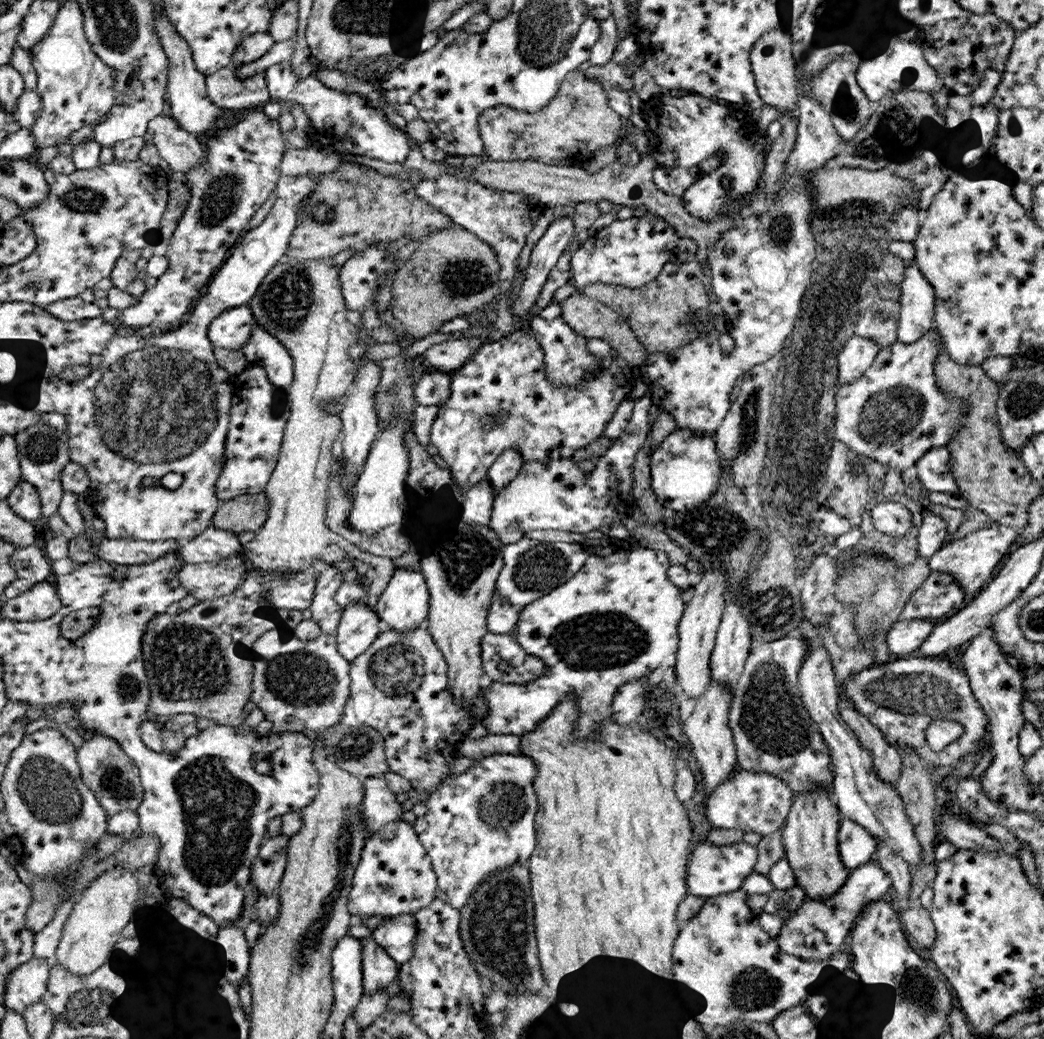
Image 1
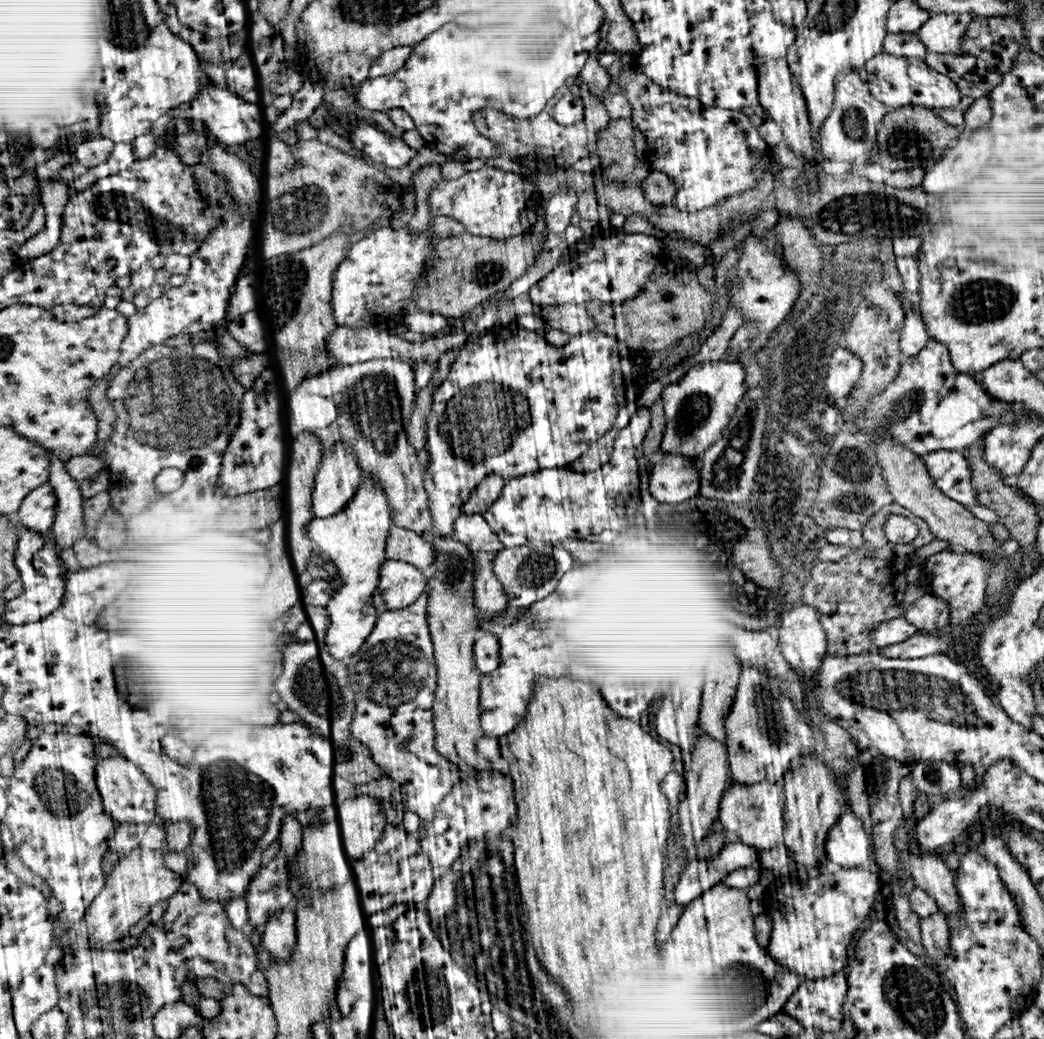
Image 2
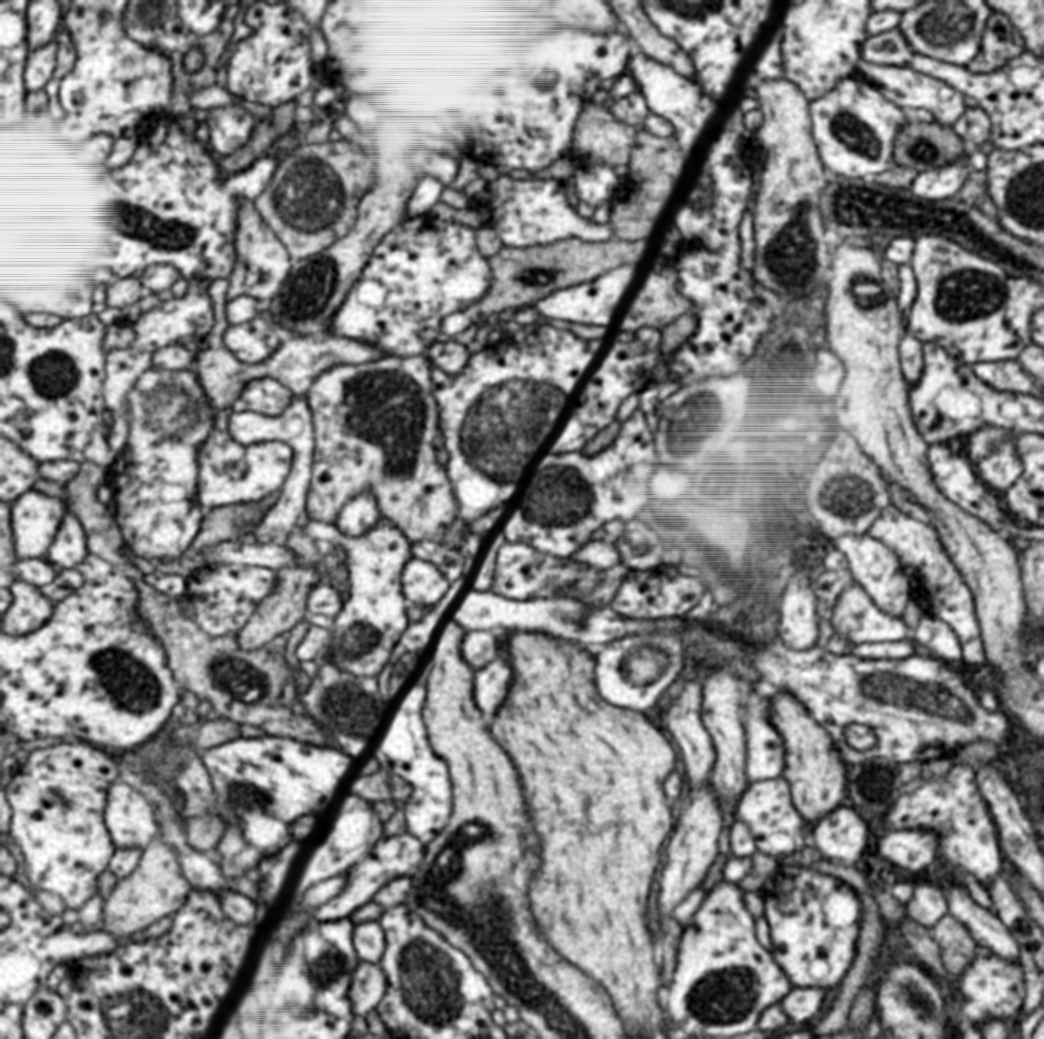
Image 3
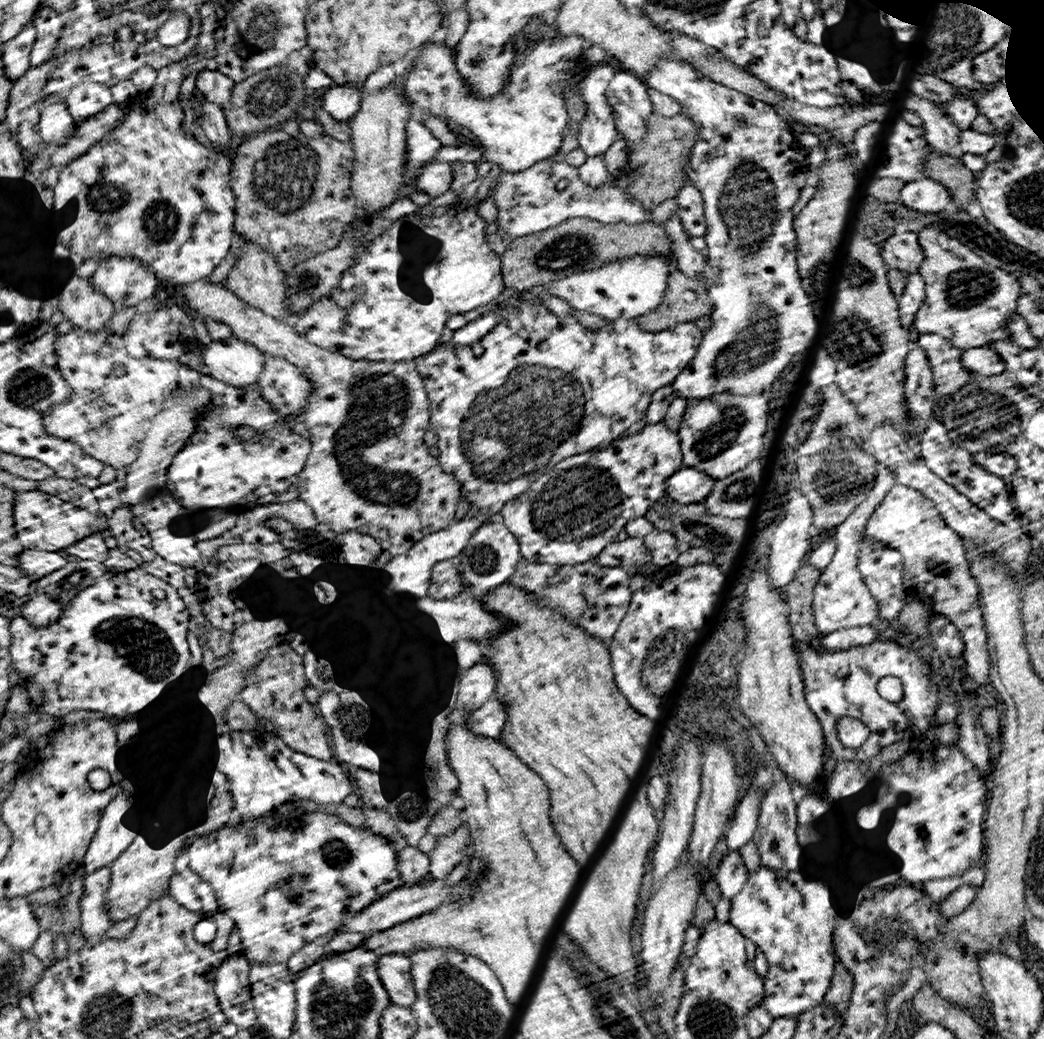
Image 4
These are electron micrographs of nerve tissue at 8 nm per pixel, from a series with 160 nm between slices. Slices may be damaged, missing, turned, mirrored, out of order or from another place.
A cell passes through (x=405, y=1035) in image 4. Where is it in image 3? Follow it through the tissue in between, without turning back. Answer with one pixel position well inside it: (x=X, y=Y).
(x=369, y=984)

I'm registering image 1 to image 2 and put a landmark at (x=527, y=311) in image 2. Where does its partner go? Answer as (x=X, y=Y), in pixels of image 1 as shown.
(x=538, y=310)

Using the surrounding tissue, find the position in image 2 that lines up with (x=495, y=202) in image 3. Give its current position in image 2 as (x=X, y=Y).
(x=472, y=196)

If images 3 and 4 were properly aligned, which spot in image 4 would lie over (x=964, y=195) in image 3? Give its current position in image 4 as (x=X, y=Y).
(x=959, y=200)

